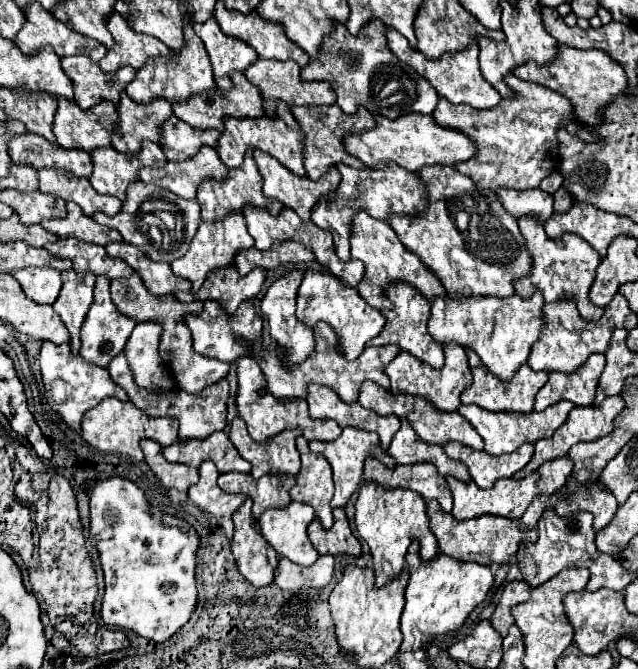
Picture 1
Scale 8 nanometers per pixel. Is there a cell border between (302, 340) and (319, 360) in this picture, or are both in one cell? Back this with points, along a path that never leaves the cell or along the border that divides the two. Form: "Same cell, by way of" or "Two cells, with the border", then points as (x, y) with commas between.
Two cells, with the border (275, 346), (283, 348), (285, 351), (285, 362), (289, 366), (303, 363), (306, 357), (309, 357), (310, 353), (315, 351), (313, 328)

